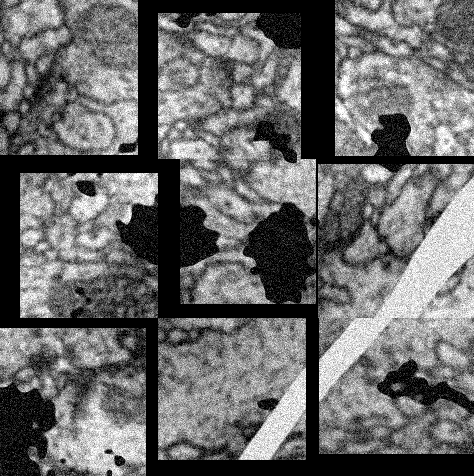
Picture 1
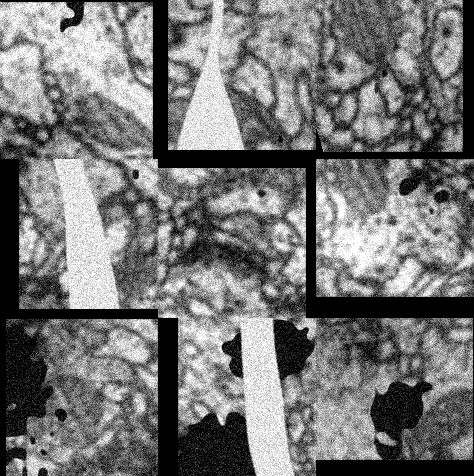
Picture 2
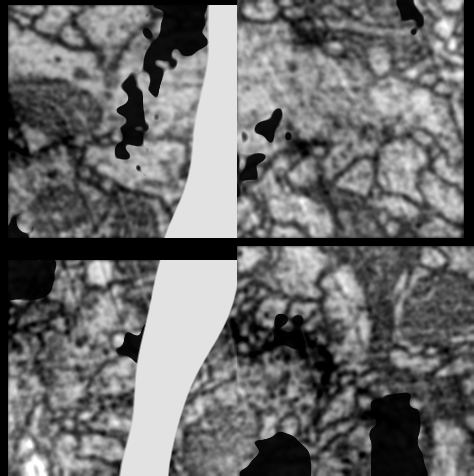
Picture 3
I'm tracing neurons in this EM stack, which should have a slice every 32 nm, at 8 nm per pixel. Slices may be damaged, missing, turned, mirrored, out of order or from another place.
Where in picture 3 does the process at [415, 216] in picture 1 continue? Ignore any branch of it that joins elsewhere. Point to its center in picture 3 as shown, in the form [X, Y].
[401, 163]

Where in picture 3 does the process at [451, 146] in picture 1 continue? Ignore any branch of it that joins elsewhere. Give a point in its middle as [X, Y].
[448, 202]

